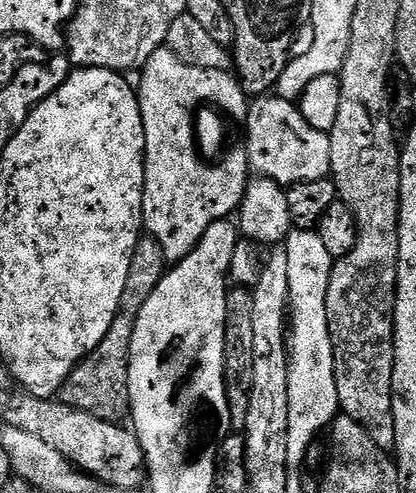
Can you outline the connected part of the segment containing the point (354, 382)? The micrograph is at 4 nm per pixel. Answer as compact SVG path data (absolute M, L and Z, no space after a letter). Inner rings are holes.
M372 196L362 208L354 204L352 214L359 219L354 249L332 264L327 288L327 326L334 347L334 376L339 390L339 406L376 442L390 450L394 446L392 414L392 370L394 369L394 291L398 285L398 200L384 202Z

